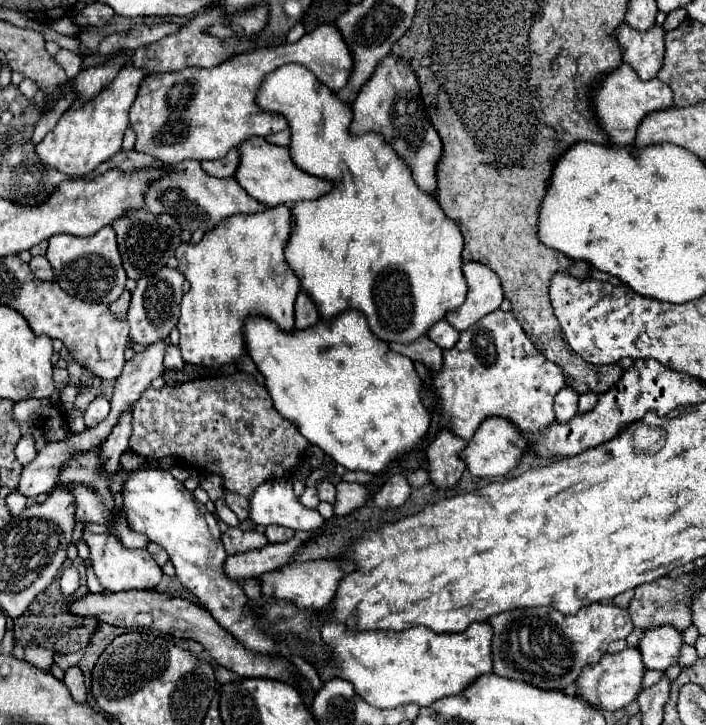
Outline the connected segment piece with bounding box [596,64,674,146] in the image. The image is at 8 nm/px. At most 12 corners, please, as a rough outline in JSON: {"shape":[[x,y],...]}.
{"shape":[[628,64],[604,78],[596,110],[618,146],[642,118],[672,108],[668,84]]}

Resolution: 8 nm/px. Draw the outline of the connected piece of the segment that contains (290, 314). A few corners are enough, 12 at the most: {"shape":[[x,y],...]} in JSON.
{"shape":[[290,208],[176,248],[184,362],[246,354],[244,324],[294,330]]}

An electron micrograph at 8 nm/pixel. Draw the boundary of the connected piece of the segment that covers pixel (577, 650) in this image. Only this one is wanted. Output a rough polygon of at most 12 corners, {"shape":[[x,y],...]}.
{"shape":[[628,610],[490,618],[494,674],[566,688],[634,630]]}

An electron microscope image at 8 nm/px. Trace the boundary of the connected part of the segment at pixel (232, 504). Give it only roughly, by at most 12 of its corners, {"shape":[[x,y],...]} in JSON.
{"shape":[[224,490],[224,500],[240,520],[248,516],[248,500]]}

